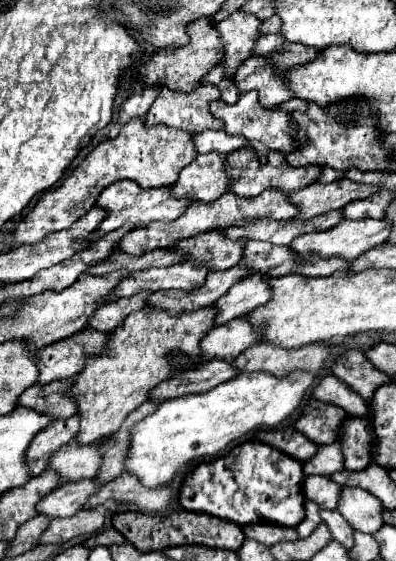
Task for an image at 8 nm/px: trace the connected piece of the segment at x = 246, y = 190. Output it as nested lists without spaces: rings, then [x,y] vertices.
[[[243,147],[243,149],[237,149],[233,153],[229,153],[225,157],[225,173],[231,181],[231,191],[235,195],[243,195],[243,197],[255,197],[259,195],[261,191],[265,189],[279,189],[283,193],[293,193],[297,189],[303,189],[311,183],[317,181],[321,169],[315,165],[315,167],[289,167],[285,161],[283,161],[283,153],[269,153],[267,155],[267,161],[261,161],[255,157],[255,153],[251,153],[251,149]]]

